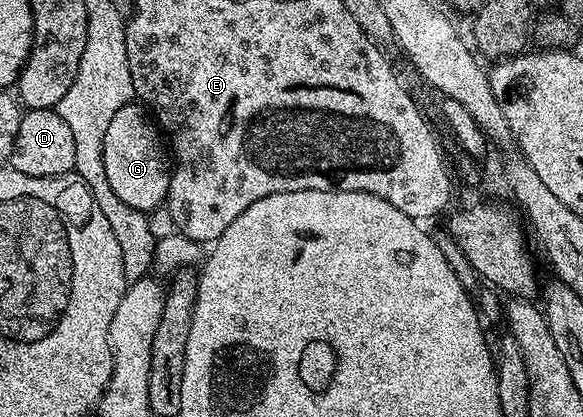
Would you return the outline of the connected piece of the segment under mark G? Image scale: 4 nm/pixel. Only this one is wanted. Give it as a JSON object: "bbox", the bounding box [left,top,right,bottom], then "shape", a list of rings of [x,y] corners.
{"bbox":[103,101,173,213],"shape":[[[132,101],[117,109],[109,130],[105,132],[103,160],[109,186],[113,193],[117,193],[117,197],[121,197],[121,201],[125,201],[125,205],[133,205],[133,209],[151,213],[154,207],[162,208],[166,204],[173,167],[160,128],[138,102]]]}

